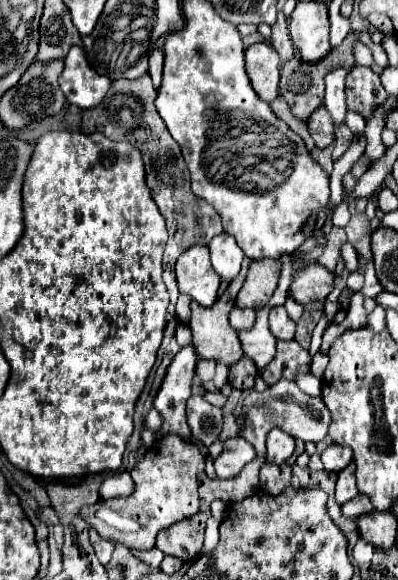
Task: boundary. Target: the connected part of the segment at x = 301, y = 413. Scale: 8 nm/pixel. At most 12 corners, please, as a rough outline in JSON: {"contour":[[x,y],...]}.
{"contour":[[280,379],[244,397],[242,433],[258,453],[270,429],[304,443],[328,435],[330,411]]}

